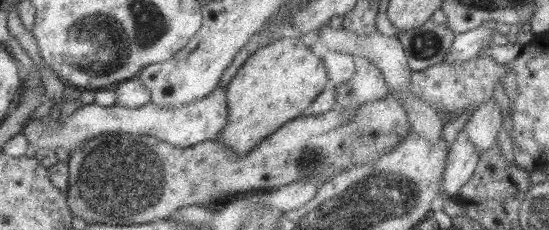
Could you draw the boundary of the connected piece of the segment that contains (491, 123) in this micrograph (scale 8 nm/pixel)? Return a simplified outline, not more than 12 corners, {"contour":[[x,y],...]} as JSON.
{"contour":[[493,97],[465,129],[479,155],[496,145],[502,109]]}

